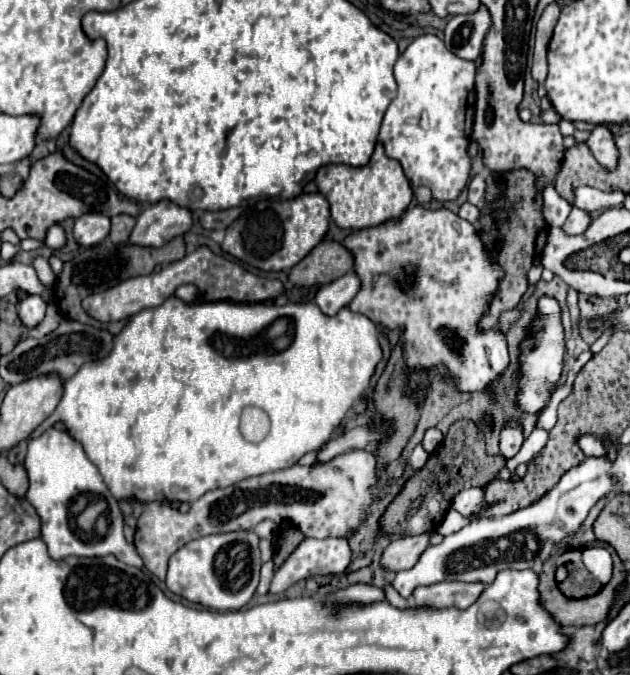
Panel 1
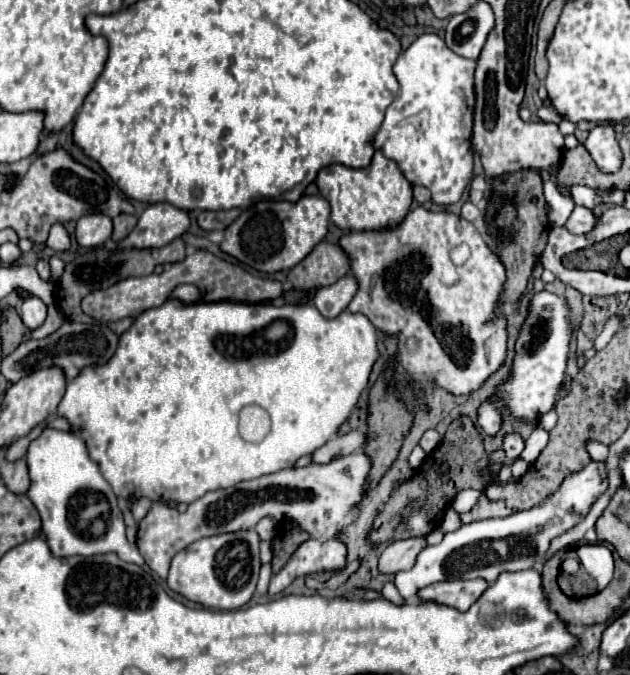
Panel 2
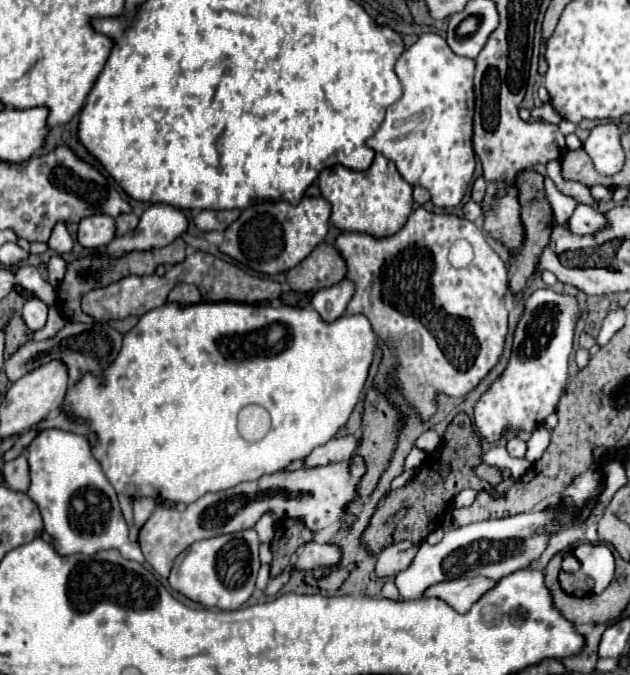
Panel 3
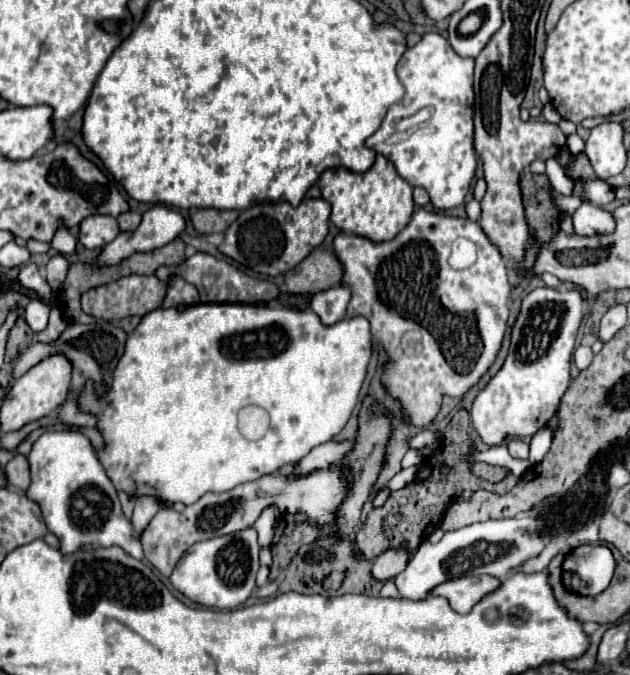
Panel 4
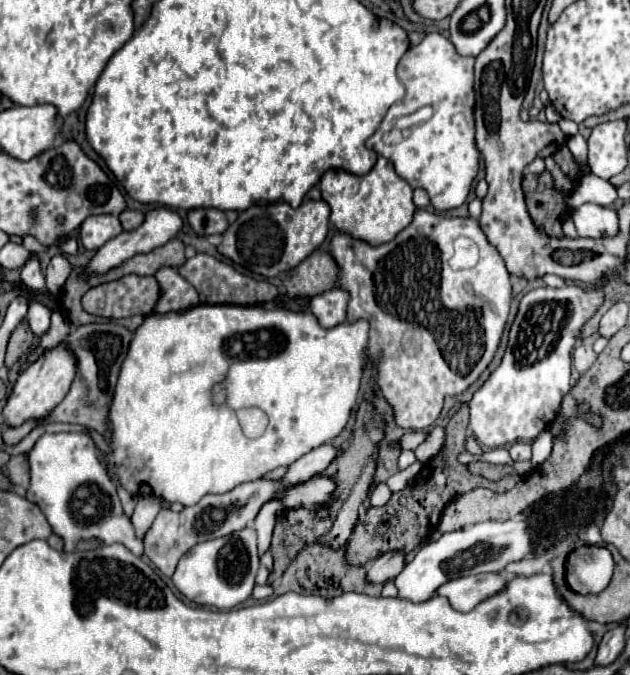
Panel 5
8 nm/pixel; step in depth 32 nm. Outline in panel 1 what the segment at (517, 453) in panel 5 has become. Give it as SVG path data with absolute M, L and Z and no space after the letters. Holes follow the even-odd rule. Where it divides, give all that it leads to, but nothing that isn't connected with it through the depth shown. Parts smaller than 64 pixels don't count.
M510 418L506 426L500 430L500 454L502 456L514 456L524 442L522 436L522 424L516 418Z

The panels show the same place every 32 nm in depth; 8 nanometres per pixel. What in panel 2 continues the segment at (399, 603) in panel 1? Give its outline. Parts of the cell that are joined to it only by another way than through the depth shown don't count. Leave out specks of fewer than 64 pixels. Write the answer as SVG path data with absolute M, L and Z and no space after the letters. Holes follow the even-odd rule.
M388 582L388 584L382 588L382 596L384 596L386 600L390 600L392 604L404 604L404 598L398 594L398 590L396 590L396 586L394 586L392 582Z

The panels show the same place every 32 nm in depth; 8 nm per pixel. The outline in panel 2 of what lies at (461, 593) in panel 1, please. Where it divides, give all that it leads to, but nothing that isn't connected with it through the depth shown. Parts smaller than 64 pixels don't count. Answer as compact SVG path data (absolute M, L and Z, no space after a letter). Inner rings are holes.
M446 580L440 584L432 584L428 588L422 588L416 596L420 602L434 600L436 604L452 606L460 612L466 612L480 594L488 588L488 582L484 580Z

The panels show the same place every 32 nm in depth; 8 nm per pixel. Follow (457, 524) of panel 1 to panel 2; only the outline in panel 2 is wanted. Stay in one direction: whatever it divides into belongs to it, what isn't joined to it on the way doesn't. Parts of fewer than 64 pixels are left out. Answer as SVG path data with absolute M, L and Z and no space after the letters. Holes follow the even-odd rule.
M448 508L448 512L446 512L446 516L444 516L444 522L442 522L440 530L442 530L444 534L448 534L450 530L454 532L454 530L456 530L456 528L460 528L460 526L462 526L462 520L460 520L458 512L456 512L456 510L452 510L452 508Z

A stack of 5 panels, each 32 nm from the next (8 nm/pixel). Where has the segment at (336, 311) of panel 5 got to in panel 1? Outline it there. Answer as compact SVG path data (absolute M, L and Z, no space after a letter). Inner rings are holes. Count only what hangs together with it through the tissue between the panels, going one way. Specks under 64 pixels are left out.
M346 272L344 276L336 278L330 284L324 284L318 294L316 294L316 304L320 310L328 316L334 316L340 308L348 306L350 300L358 294L360 290L360 278L356 272Z

